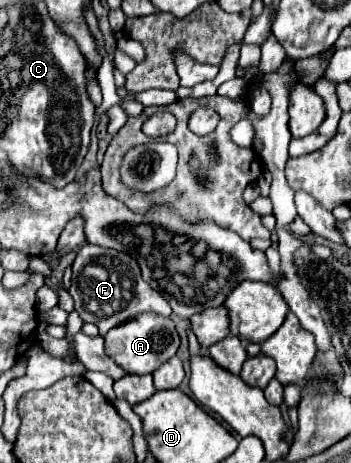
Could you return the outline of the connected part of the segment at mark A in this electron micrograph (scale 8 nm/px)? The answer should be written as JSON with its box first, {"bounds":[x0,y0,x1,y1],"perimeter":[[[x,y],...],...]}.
{"bounds":[104,314,180,374],"perimeter":[[[140,314],[132,320],[112,328],[104,336],[104,340],[106,340],[106,354],[116,364],[120,364],[128,374],[154,372],[158,366],[162,366],[166,360],[170,360],[176,354],[176,348],[180,346],[180,336],[176,338],[174,322],[170,318],[158,316],[158,314]]]}

